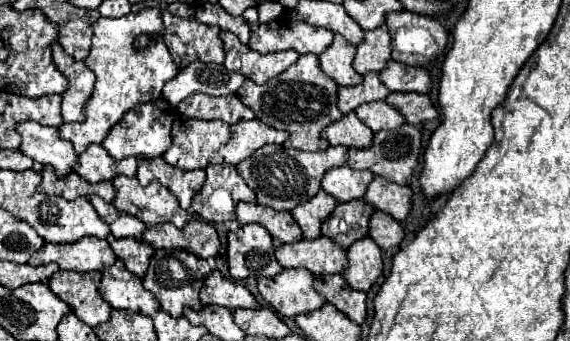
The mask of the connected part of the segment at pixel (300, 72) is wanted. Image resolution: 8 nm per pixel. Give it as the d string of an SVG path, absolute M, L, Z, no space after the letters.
M315 54L301 56L295 64L291 64L283 74L271 78L265 84L255 84L245 80L237 90L237 98L255 112L257 120L277 128L287 130L289 140L287 148L295 150L325 150L329 146L327 140L321 138L321 132L331 124L331 98L333 98L333 120L339 120L343 114L337 110L337 82L323 74L319 66L319 58Z

